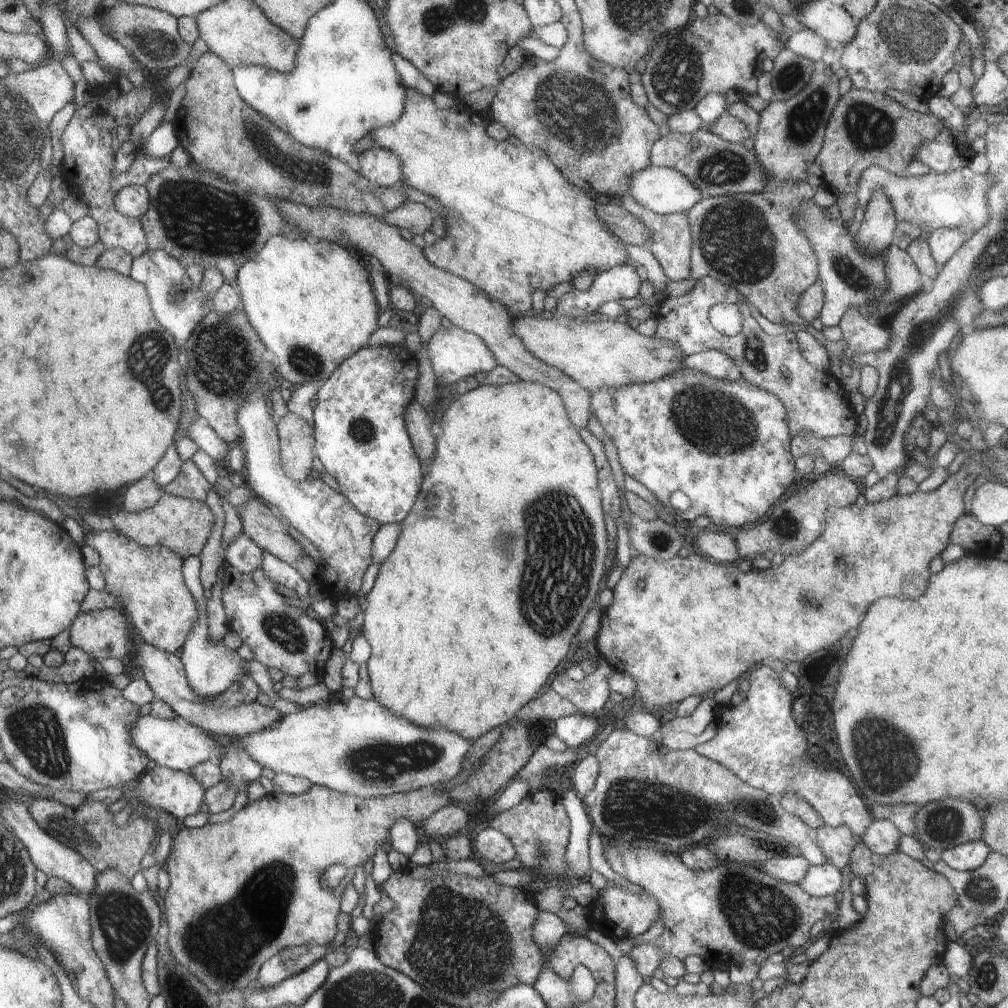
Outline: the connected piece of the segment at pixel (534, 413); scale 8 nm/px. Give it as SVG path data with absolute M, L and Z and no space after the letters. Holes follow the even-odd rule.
M520 381L516 383L507 383L505 385L489 385L482 384L477 388L466 392L463 395L458 395L458 400L452 402L446 408L446 411L440 419L437 429L439 430L438 446L436 456L430 462L428 470L426 471L425 482L422 483L421 494L418 495L417 503L414 504L412 512L400 523L401 533L394 547L394 550L388 555L386 560L383 560L379 575L376 582L372 587L372 590L366 596L365 619L362 634L366 637L368 644L371 646L371 655L367 662L367 668L369 669L369 677L372 681L374 699L382 703L387 709L390 709L394 714L399 717L405 718L407 721L413 722L415 725L430 727L442 727L448 729L450 732L458 733L469 741L475 741L482 738L486 733L493 731L494 729L506 725L510 720L514 720L518 712L522 707L525 707L532 698L536 698L536 694L542 690L542 686L548 682L548 678L558 670L560 662L566 658L570 646L572 646L572 640L574 640L574 634L578 632L582 620L586 618L588 610L592 608L594 600L596 600L596 594L598 594L598 588L600 588L600 582L606 574L606 563L608 558L608 546L606 546L606 526L604 526L604 511L602 504L600 504L600 490L598 490L598 484L596 484L596 464L594 464L594 458L592 458L592 451L586 446L585 442L582 442L580 434L576 432L576 428L570 424L571 420L568 420L568 409L564 398L559 392L554 389L548 388L540 383L533 383L530 381ZM538 502L538 514L528 514L530 510L534 510L534 504Z

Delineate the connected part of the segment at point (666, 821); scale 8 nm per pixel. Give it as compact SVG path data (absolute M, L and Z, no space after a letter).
M619 725L604 740L596 754L600 763L599 776L594 788L582 797L592 824L596 826L604 847L614 843L630 843L632 840L654 840L660 842L670 853L682 854L688 847L704 844L723 832L726 824L764 833L766 836L785 840L788 844L797 846L811 865L821 865L827 862L820 847L814 844L807 834L809 826L798 815L786 812L780 801L782 795L771 795L762 789L754 788L741 777L736 776L725 765L702 756L694 749L670 749L667 745L657 744L649 738L638 736L633 730Z

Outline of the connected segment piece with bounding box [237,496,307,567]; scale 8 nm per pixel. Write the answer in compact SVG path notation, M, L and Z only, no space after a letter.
M251 496L247 502L238 506L237 511L243 522L244 532L262 550L267 550L294 567L302 556L307 555L300 543L288 534L285 522L260 498Z

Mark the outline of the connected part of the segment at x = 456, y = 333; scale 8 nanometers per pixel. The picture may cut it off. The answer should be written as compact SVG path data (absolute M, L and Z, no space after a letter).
M454 325L450 330L444 330L443 326L436 330L434 336L431 336L427 342L426 348L428 348L438 387L446 384L454 385L478 372L490 372L499 365L492 351L476 334L463 331Z

